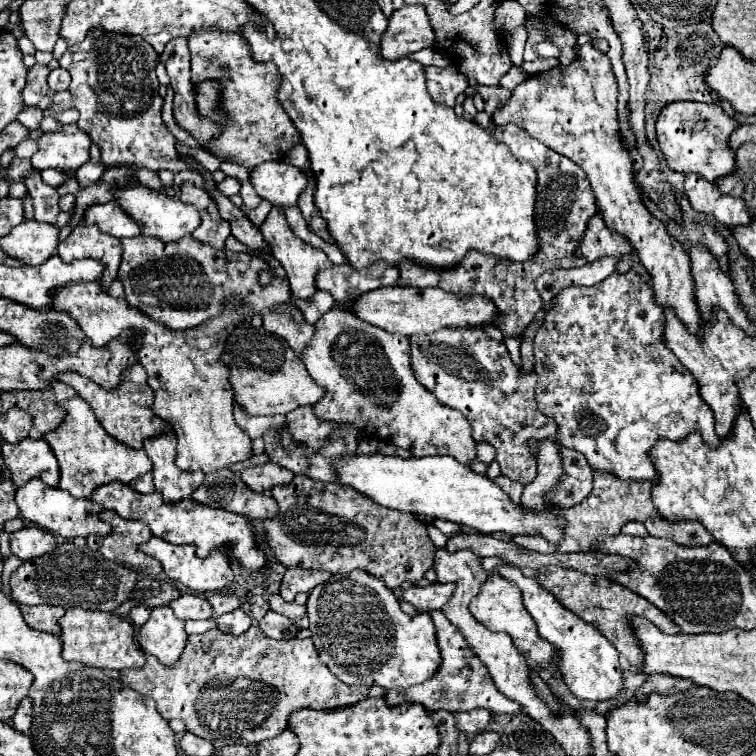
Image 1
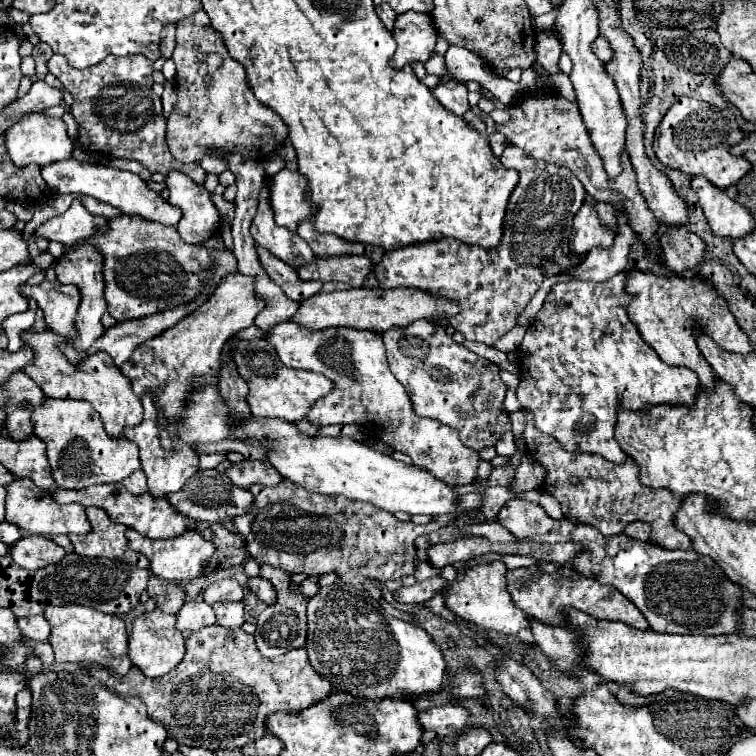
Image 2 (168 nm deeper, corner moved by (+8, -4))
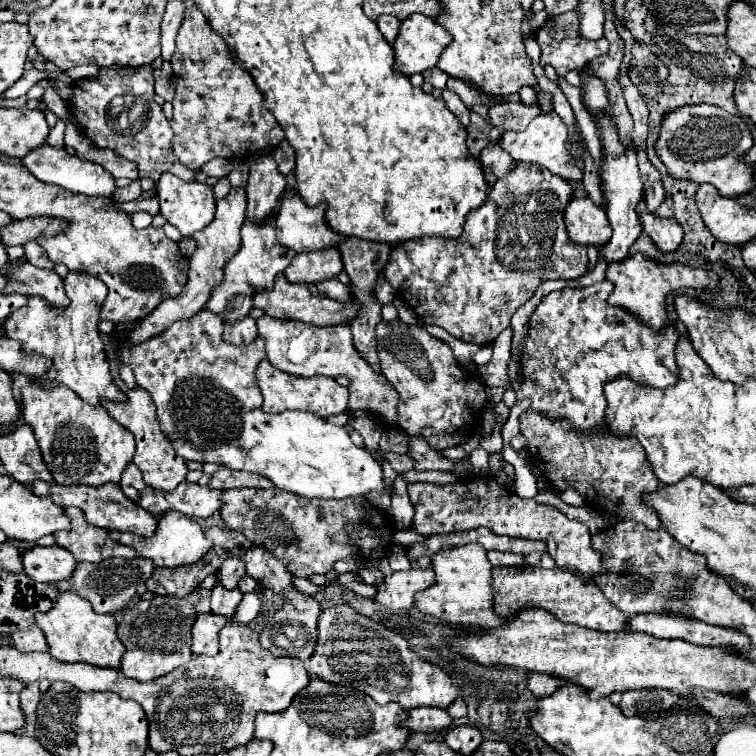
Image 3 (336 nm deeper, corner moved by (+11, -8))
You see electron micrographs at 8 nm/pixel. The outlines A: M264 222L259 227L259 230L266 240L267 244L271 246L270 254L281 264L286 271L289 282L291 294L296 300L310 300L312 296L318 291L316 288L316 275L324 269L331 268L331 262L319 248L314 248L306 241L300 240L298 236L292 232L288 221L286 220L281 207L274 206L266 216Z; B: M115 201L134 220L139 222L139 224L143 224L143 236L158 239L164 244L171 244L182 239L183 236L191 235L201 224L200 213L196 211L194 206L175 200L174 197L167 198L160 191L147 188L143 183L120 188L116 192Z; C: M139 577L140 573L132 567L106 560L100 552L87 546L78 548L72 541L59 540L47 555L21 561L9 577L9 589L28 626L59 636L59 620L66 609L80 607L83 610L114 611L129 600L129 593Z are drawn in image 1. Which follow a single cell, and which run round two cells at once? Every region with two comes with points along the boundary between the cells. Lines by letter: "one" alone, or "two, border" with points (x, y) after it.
A: one
B: one
C: two, border (17, 603), (27, 605), (49, 603), (65, 609)

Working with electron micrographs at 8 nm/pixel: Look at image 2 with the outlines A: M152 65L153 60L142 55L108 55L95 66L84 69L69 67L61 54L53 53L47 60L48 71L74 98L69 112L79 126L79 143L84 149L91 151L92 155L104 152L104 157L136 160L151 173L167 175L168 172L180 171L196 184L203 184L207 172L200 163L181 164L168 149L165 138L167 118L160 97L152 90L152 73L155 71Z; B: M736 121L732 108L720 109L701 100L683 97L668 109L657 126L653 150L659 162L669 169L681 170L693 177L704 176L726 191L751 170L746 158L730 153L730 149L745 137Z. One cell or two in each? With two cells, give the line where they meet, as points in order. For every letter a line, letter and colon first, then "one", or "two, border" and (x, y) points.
A: one
B: one

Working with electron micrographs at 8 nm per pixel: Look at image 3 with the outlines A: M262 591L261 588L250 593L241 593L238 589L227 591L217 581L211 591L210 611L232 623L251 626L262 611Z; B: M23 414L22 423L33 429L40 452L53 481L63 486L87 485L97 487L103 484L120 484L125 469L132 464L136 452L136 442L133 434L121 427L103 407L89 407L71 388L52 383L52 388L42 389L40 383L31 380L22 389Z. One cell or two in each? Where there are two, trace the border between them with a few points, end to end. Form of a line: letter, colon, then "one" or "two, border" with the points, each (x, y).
A: two, border (244, 593), (237, 607), (231, 620)
B: one

